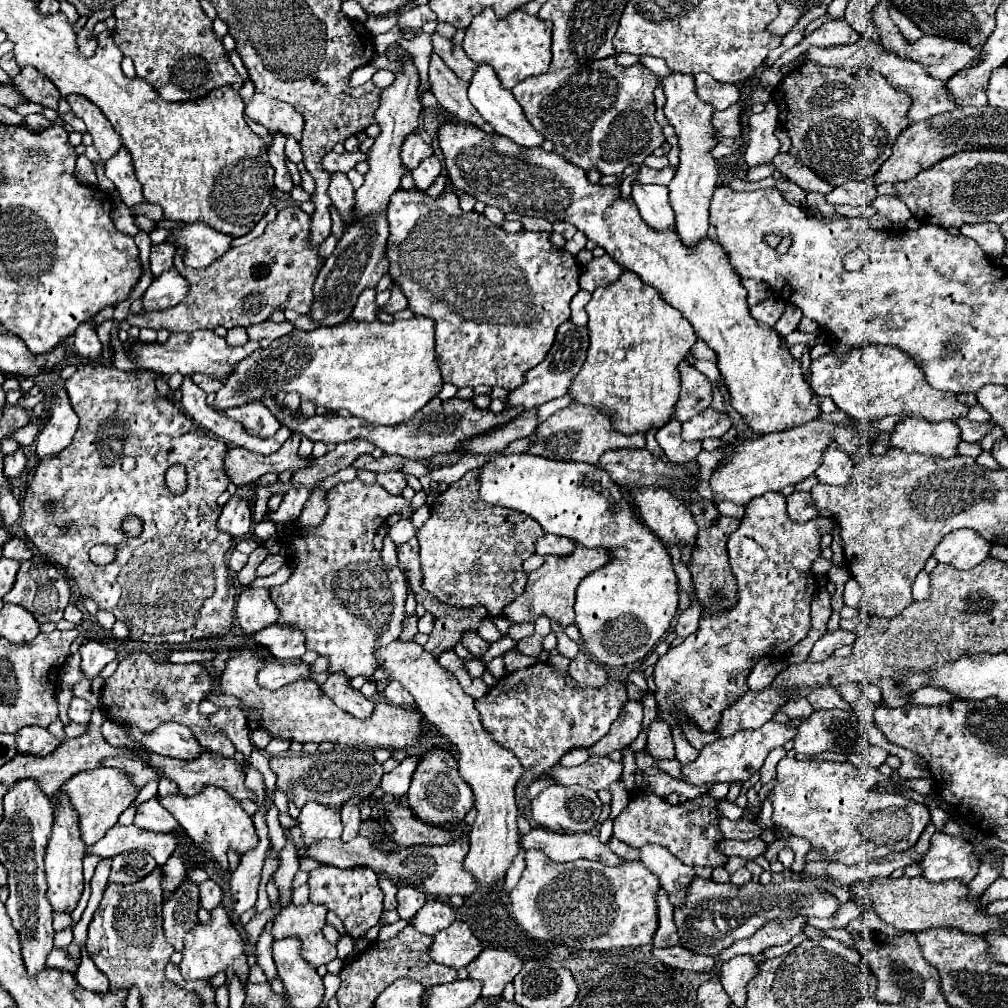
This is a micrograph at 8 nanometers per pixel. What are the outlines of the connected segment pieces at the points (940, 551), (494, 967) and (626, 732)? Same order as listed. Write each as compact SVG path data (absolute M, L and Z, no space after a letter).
M955 530L947 538L939 542L933 552L933 558L943 564L951 564L959 570L969 570L981 564L983 558L989 556L991 544L983 540L977 532L971 530Z
M493 948L483 950L481 956L477 956L471 964L467 964L469 978L483 982L481 996L501 996L503 986L511 982L521 968L523 962L517 956Z
M627 700L623 706L623 712L619 714L619 720L611 724L611 730L599 744L593 744L589 752L593 756L607 756L613 750L621 750L623 746L631 744L639 732L641 732L641 720L643 720L643 702L641 700Z

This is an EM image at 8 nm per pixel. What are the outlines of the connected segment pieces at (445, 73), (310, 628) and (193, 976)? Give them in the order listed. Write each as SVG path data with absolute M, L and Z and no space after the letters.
M431 54L431 62L429 62L429 84L431 84L431 92L445 110L453 112L457 118L471 122L473 126L485 130L487 134L495 132L491 124L487 124L479 116L479 112L471 106L467 98L467 82L459 80L435 54Z
M361 480L341 482L327 492L327 516L317 528L289 524L287 532L277 534L277 542L287 554L287 562L293 566L289 580L281 586L269 588L273 602L281 610L279 620L281 624L293 624L305 632L307 648L319 652L321 656L329 656L329 670L339 672L343 670L347 678L355 678L363 674L371 678L373 670L379 668L373 652L389 642L393 642L401 634L401 622L405 618L405 598L407 586L405 576L395 574L399 568L385 570L381 554L373 548L373 536L377 534L379 526L387 520L387 516L401 512L403 518L411 518L413 510L409 500L403 496L391 496L379 484L363 484Z
M223 906L211 910L211 922L195 926L185 936L185 950L183 950L183 962L179 964L181 976L185 980L203 980L211 982L211 978L217 972L227 972L227 968L233 968L235 976L241 980L241 984L247 984L249 966L247 966L247 954L245 954L245 940L239 936L239 932L231 926L231 920Z

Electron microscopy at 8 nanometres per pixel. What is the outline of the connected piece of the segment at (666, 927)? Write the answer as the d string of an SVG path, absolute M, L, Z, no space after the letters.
M659 888L657 906L659 906L659 928L653 938L653 944L655 946L673 946L673 944L677 944L677 930L673 924L673 908L671 908L669 896L667 896L667 892L663 892L663 888Z

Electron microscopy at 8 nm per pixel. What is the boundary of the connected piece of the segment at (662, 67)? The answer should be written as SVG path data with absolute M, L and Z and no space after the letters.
M639 56L639 62L641 64L645 64L653 74L657 74L657 76L667 76L671 70L667 68L667 64L661 60L661 58L655 58L655 56Z

